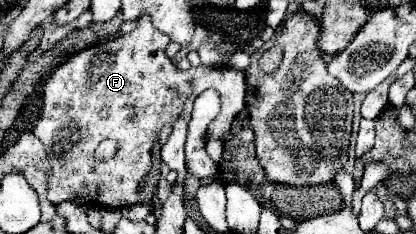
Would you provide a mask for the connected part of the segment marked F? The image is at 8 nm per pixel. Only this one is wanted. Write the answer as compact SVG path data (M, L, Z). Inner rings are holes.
M140 16L136 24L126 36L78 52L58 66L44 84L42 116L34 134L44 144L52 164L48 198L54 204L70 200L72 194L80 196L86 204L108 208L122 209L142 202L138 186L150 170L150 150L158 142L162 126L168 122L174 124L182 112L180 104L168 110L166 102L186 102L190 94L200 94L208 88L218 90L222 94L222 110L208 126L208 138L222 138L230 130L238 110L246 106L246 80L240 72L208 66L186 72L178 70L166 56L170 38L154 28L150 16ZM104 138L116 140L118 150L114 158L88 166L88 158L94 156Z

